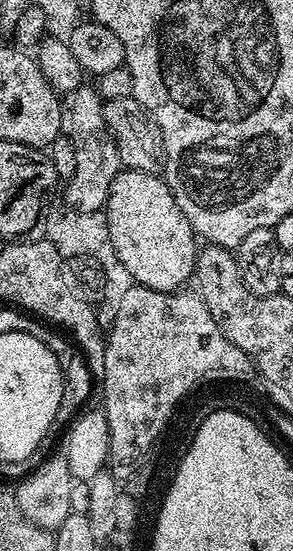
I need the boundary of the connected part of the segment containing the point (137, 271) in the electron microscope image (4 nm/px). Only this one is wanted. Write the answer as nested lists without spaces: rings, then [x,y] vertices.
[[[122,169],[114,177],[114,185],[110,185],[108,201],[104,204],[104,217],[108,222],[108,233],[117,259],[124,266],[123,274],[129,275],[133,284],[159,291],[179,291],[184,283],[193,278],[196,269],[196,253],[198,236],[193,231],[190,221],[186,221],[186,213],[178,209],[178,201],[168,188],[167,182],[159,174],[150,171],[133,171]]]

